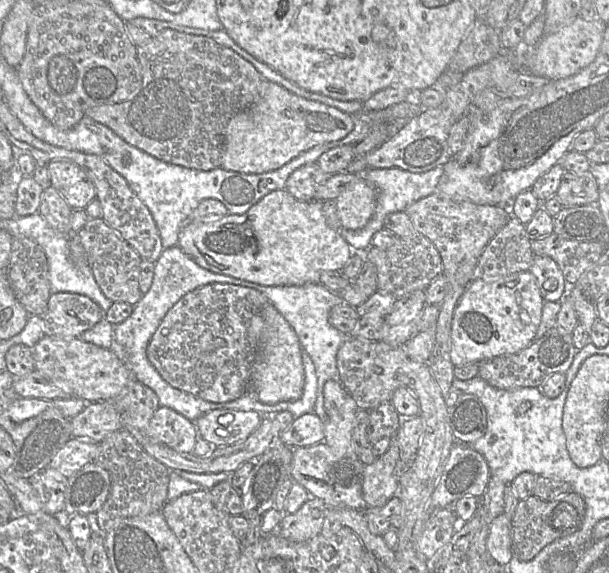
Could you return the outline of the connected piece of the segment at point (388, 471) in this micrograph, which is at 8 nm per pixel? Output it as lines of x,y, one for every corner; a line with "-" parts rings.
394,436
388,450
372,464
365,465
362,477
362,496
366,508
383,506
398,493
394,468
399,460
399,447

